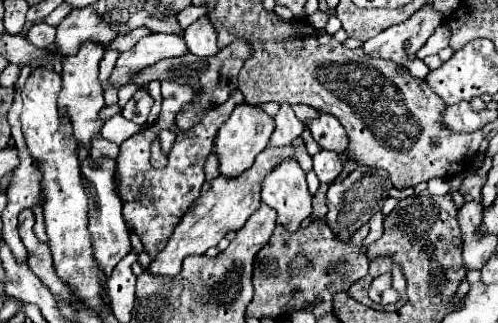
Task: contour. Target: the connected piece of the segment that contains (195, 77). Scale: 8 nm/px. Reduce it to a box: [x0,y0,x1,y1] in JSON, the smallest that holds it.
[134,38,252,130]

